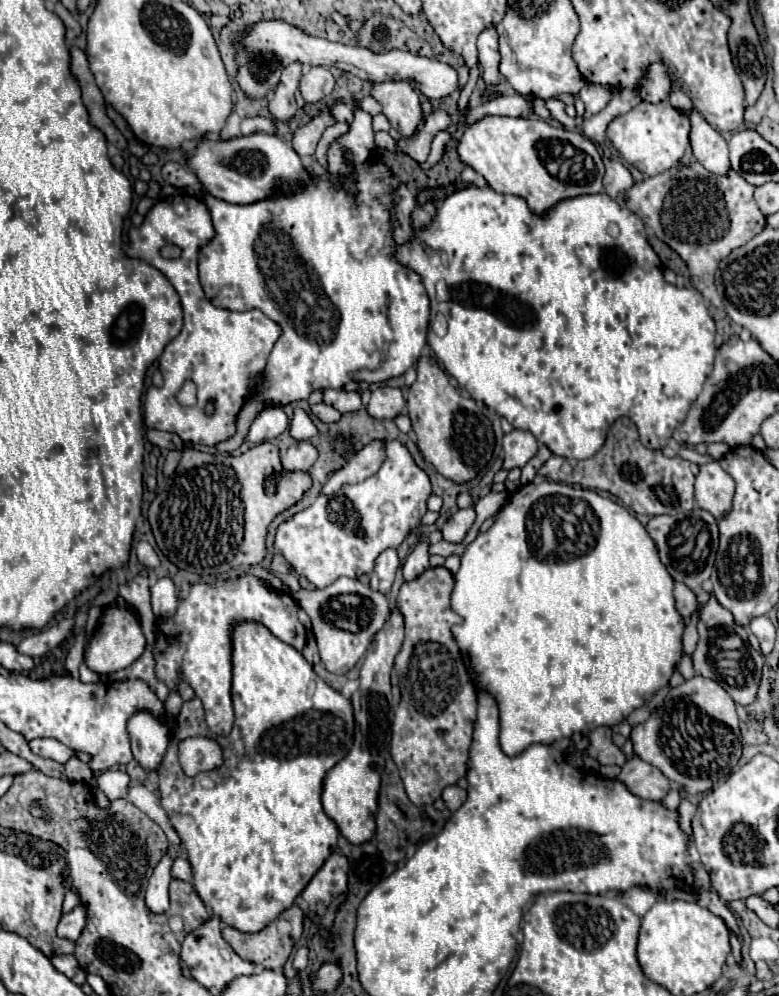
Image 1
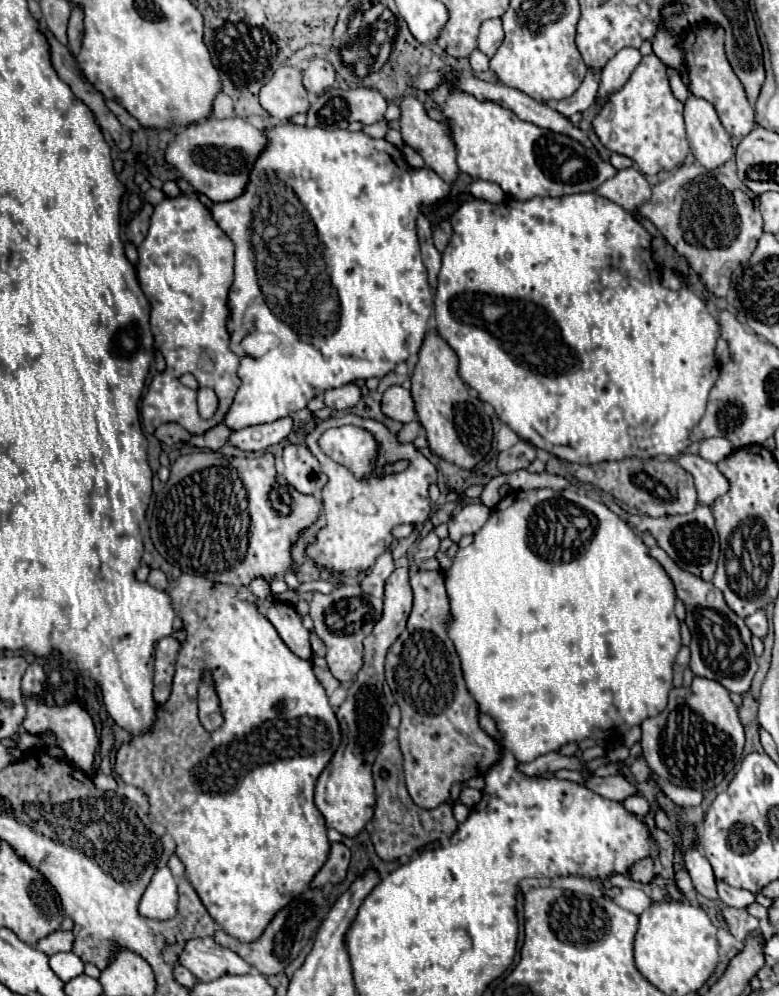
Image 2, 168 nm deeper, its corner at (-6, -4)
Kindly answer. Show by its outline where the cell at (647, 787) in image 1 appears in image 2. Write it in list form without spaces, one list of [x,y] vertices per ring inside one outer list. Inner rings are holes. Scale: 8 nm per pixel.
[[[616,774],[616,776],[606,776],[606,778],[592,776],[592,778],[586,782],[586,786],[588,786],[590,790],[594,790],[596,794],[600,794],[600,796],[604,796],[604,798],[610,798],[610,800],[618,800],[618,802],[622,802],[622,800],[638,794],[636,784],[630,782],[628,778],[620,776],[620,774]]]

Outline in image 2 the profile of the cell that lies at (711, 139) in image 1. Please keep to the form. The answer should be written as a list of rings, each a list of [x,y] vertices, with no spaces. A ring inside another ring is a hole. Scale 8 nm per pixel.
[[[690,96],[684,104],[684,122],[690,150],[704,168],[720,168],[734,156],[730,136],[710,102]]]

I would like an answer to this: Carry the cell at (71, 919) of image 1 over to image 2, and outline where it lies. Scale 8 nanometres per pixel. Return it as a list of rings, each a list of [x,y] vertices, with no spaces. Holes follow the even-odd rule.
[[[56,930],[48,938],[40,940],[36,944],[36,948],[42,950],[44,954],[52,956],[56,952],[70,952],[72,950],[72,944],[74,944],[74,932],[72,930],[68,930],[68,932],[66,930]]]

